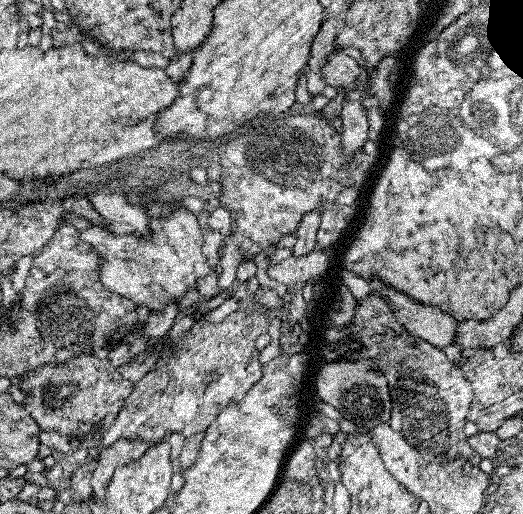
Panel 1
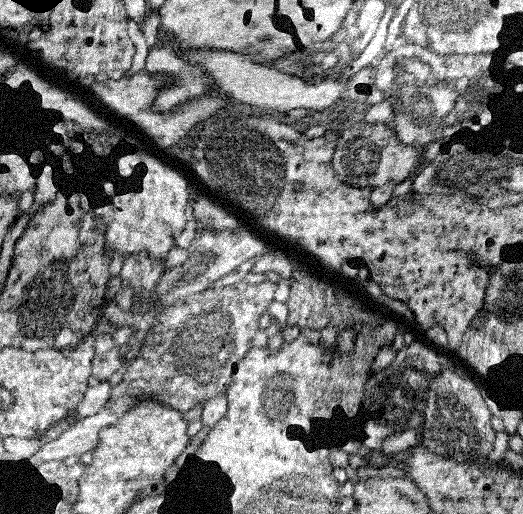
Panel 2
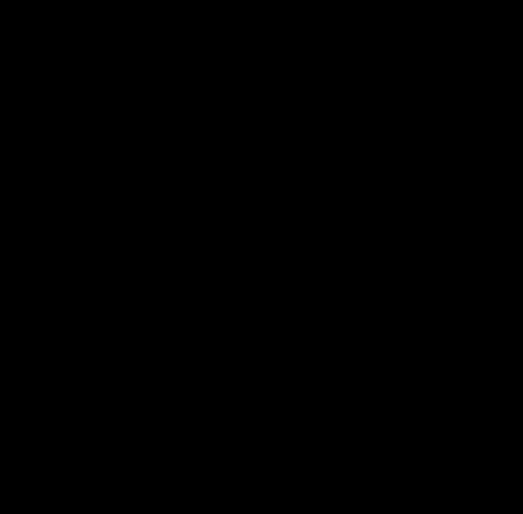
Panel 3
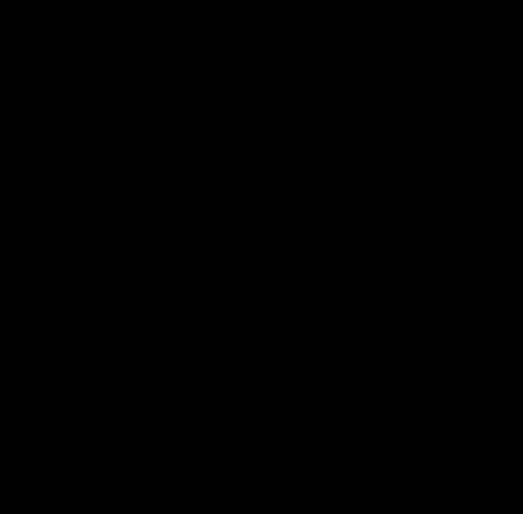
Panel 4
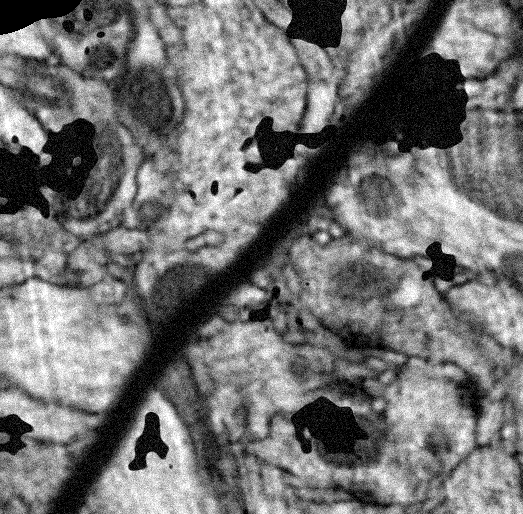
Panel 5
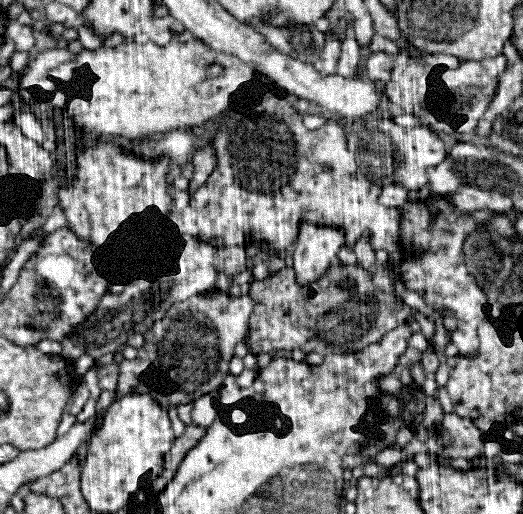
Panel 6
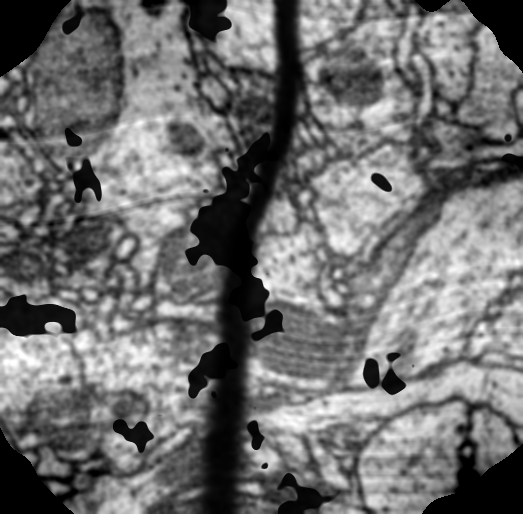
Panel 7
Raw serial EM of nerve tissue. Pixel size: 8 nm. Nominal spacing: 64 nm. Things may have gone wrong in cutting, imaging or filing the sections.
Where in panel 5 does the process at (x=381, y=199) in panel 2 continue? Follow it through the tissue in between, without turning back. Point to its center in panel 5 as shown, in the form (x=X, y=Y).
(x=163, y=159)

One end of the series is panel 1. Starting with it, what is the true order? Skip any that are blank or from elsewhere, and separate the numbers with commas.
1, 5, 2, 7, 6

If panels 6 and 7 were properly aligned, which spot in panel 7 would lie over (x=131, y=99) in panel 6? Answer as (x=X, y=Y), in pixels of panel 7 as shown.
(x=455, y=262)

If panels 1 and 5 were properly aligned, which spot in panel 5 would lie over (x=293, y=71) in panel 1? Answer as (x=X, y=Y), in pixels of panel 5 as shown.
(x=93, y=298)

